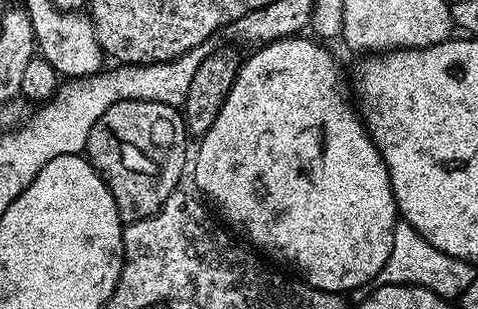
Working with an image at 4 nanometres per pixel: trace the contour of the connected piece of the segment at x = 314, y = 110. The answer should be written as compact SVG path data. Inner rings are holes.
M306 37L281 38L275 42L259 45L255 49L258 51L251 58L247 57L243 61L236 80L228 92L228 100L224 108L220 108L220 116L216 116L216 124L212 124L212 128L208 128L208 132L201 135L199 142L202 143L198 146L198 155L195 158L193 155L192 158L192 174L194 170L195 184L226 213L227 220L235 222L246 233L245 241L251 247L259 246L263 250L261 251L263 255L271 254L278 262L294 262L293 273L310 286L321 290L349 292L357 286L369 284L384 268L385 261L392 252L393 230L400 221L400 215L398 205L394 202L388 168L376 144L371 140L369 132L366 131L365 122L356 113L351 99L349 102L345 92L342 91L342 74L338 71L337 60L322 47L325 45L321 41Z

